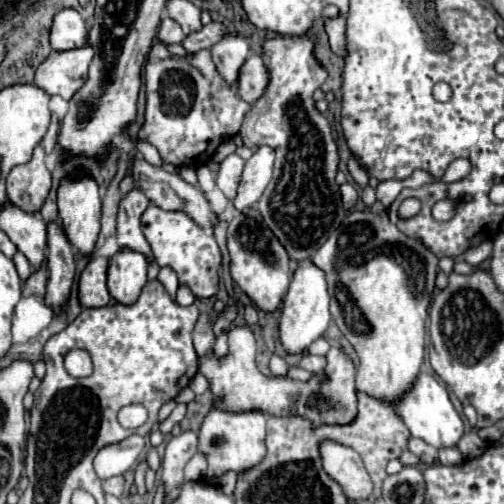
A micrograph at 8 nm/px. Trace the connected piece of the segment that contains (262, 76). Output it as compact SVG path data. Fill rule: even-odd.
M250 54L246 58L246 62L240 68L240 76L234 84L236 94L252 104L256 102L256 98L260 98L260 94L264 94L264 86L268 84L268 68L264 66L262 58L258 54Z

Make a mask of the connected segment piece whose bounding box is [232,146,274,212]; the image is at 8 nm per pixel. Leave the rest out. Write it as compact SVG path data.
M260 146L260 150L256 150L250 156L242 172L238 194L232 200L238 212L258 202L258 198L262 196L272 178L272 166L274 166L274 150L270 146Z

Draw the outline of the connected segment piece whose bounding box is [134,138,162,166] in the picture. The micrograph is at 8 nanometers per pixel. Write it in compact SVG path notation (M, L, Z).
M136 138L134 144L136 144L136 150L138 150L150 164L154 164L154 166L160 166L160 164L162 164L162 160L160 160L160 156L158 156L158 152L154 150L152 144L148 144L148 142L140 140L140 138Z

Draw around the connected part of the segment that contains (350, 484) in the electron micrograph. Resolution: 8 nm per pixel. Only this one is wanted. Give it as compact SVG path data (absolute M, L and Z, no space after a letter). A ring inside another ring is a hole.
M322 440L318 446L324 470L342 486L344 494L352 500L370 498L372 482L358 452L334 440Z

